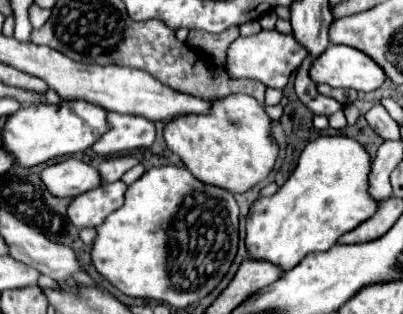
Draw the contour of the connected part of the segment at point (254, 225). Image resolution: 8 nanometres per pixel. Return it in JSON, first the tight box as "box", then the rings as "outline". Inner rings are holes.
{"box":[245,136,379,270],"outline":[[[347,136],[319,138],[305,146],[287,182],[273,196],[259,198],[251,206],[245,240],[251,258],[269,260],[283,270],[295,268],[307,254],[327,252],[345,232],[377,212],[379,200],[369,194],[369,152]]]}

